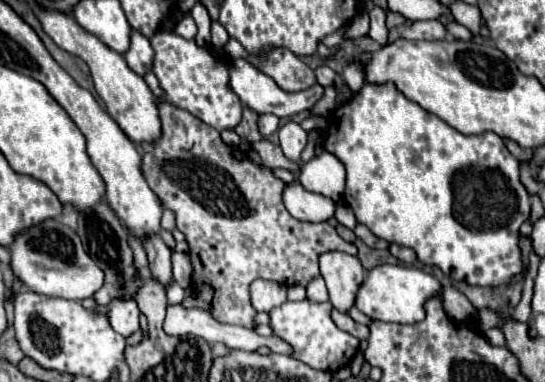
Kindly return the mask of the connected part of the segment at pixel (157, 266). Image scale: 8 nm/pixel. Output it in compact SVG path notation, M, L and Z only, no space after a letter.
M154 235L154 237L148 237L144 239L144 249L148 253L148 269L152 273L152 277L168 287L170 283L174 283L174 277L172 277L172 263L170 263L170 255L172 251L164 245L164 241L160 239L160 235Z

